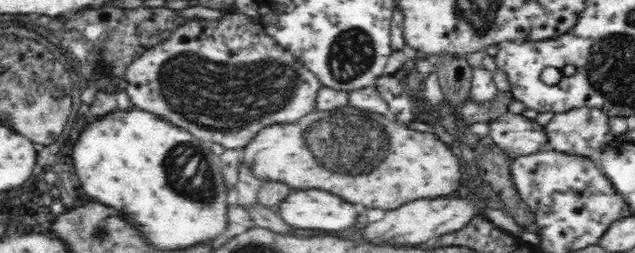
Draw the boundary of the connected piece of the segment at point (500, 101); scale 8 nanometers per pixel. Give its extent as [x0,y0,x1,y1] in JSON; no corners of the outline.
[459,92,514,125]

